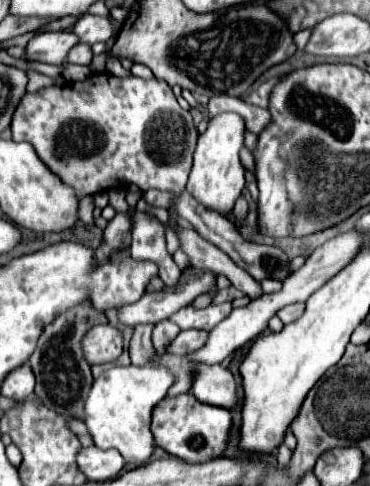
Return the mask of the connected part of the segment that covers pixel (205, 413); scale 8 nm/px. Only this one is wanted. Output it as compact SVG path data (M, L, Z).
M179 396L179 400L161 400L153 412L151 432L155 442L167 450L169 454L181 458L183 462L209 462L215 458L223 458L229 436L231 436L231 412L219 406L203 404L195 400L195 396Z

